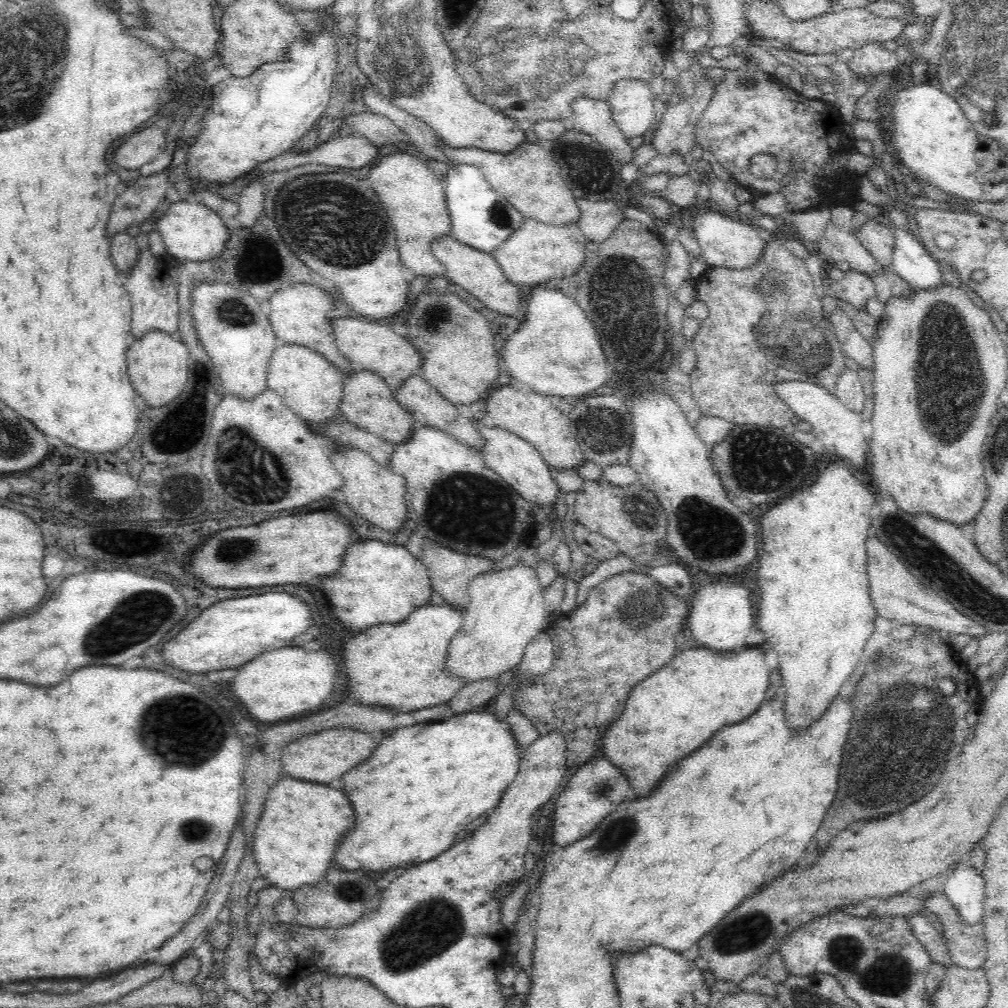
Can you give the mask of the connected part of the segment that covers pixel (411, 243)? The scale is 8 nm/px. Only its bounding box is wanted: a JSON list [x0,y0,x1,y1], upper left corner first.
[368,150,451,278]

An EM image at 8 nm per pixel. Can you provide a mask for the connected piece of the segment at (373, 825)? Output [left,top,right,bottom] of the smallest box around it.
[334,710,522,873]

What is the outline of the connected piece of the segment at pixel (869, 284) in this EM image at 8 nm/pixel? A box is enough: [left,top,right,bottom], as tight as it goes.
[828,270,876,310]

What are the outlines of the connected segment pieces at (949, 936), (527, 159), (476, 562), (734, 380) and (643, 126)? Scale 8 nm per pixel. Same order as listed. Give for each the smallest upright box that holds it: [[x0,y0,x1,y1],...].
[[924,891,986,970],[441,140,580,226],[420,538,495,610],[690,232,847,428],[606,79,659,138]]

